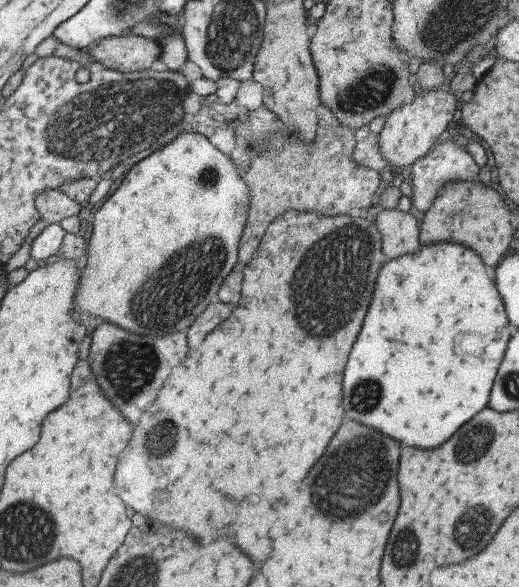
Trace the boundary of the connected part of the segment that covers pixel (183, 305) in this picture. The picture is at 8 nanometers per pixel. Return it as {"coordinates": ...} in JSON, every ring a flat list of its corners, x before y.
{"coordinates":[[204,134,178,136,166,148,138,162,122,186,95,212,89,258,76,296,78,307,99,325,103,319,141,339,190,330,212,302,220,302,218,290,238,262,248,214,250,188,230,155,218,150]]}

